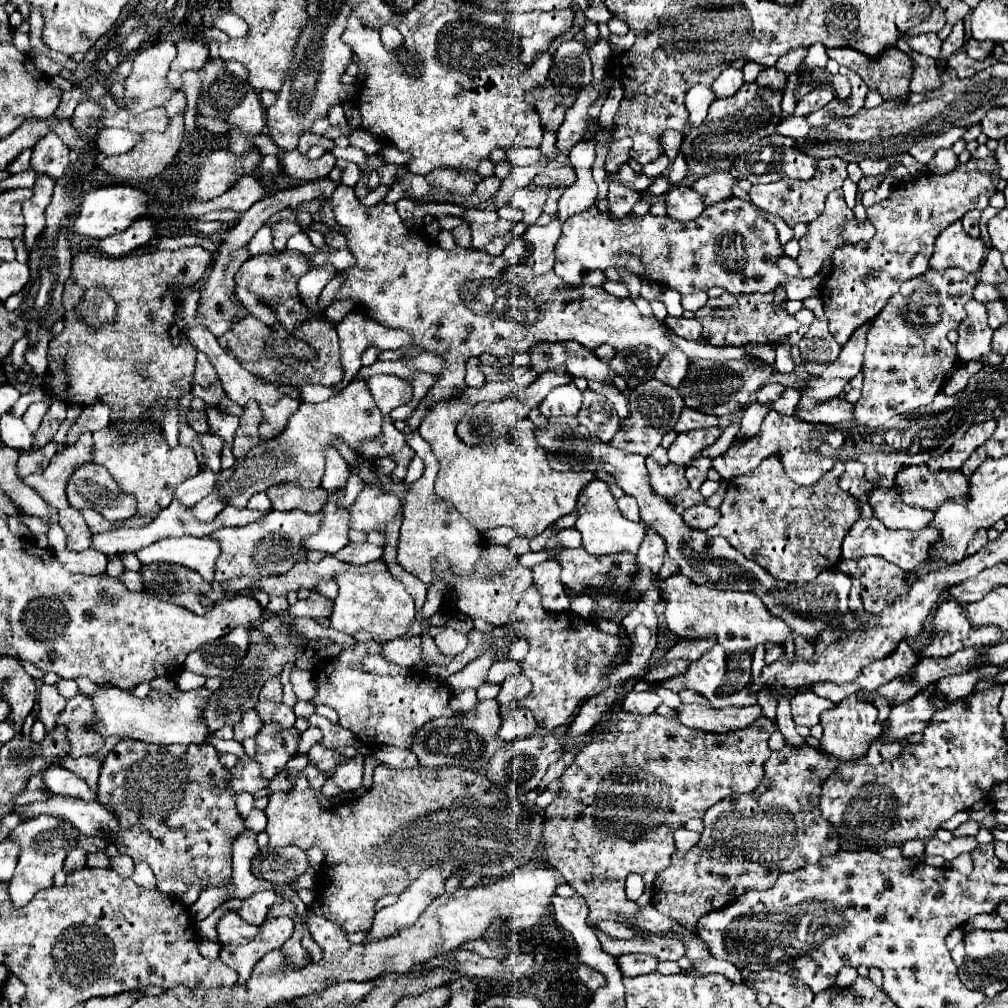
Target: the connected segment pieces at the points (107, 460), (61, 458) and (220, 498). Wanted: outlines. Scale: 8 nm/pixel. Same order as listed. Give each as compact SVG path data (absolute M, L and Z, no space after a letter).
M102 430L94 434L94 462L108 468L112 476L116 476L118 486L134 494L138 498L138 514L158 514L166 508L172 498L174 490L186 480L198 474L198 462L192 448L178 446L174 450L168 448L164 436L160 432L146 434L144 438L134 440L134 444L120 444L118 436L110 430Z
M76 446L76 450L56 454L44 472L30 474L28 478L24 478L24 482L30 488L38 490L48 504L56 508L68 508L66 484L72 476L72 470L76 470L76 466L90 462L92 462L92 446Z
M352 380L344 390L320 404L302 402L298 412L290 418L286 430L266 442L260 442L246 454L238 458L230 470L222 470L216 490L208 494L204 500L188 508L198 522L212 522L224 506L232 504L236 508L244 508L252 494L264 492L276 482L298 480L302 488L320 486L320 478L324 474L324 446L334 446L334 438L344 440L352 450L358 450L358 444L366 438L374 438L380 434L382 414L368 390L366 380Z

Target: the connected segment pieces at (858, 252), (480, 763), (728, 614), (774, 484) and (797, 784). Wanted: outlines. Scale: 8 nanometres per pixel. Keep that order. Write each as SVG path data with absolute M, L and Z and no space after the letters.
M986 145L979 146L972 154L972 158L966 164L958 164L956 170L942 176L924 172L916 178L910 178L908 182L898 184L896 190L886 200L866 208L868 220L876 226L876 236L870 242L858 242L856 246L840 246L840 250L836 250L836 254L832 256L832 274L828 276L822 292L830 334L840 346L848 342L848 338L858 326L874 318L884 308L888 298L896 294L896 290L904 280L916 278L928 270L928 262L934 252L934 240L948 224L952 224L954 220L960 220L968 210L974 210L974 208L984 210L988 206L990 196L996 192L996 186L1000 180L996 161L995 152L991 152Z
M486 700L482 704L478 702L472 712L462 712L452 718L438 718L434 722L424 724L424 728L418 730L414 736L412 752L418 756L418 762L424 768L460 766L468 770L482 770L502 744L502 740L498 738L500 726L502 718L498 712L498 702L496 700Z
M676 574L668 580L658 580L656 586L660 588L660 596L666 602L666 624L676 636L696 636L706 638L714 634L718 642L728 650L750 650L750 646L776 642L784 644L788 636L788 626L772 616L768 610L762 608L762 602L758 596L748 592L736 592L736 590L718 590L708 584L696 584L690 578Z
M772 454L756 470L732 478L720 506L720 520L710 534L724 536L776 580L814 580L822 570L838 564L842 540L860 518L858 502L838 486L842 472L844 466L834 466L820 482L804 488L786 476L780 456Z
M810 744L784 746L782 750L772 752L764 764L764 782L752 794L732 794L732 798L724 798L724 802L714 804L704 814L706 828L700 842L688 852L676 852L672 856L672 866L656 876L652 896L654 908L674 918L682 928L692 930L692 926L696 926L700 916L704 916L708 910L716 910L716 906L730 902L728 882L738 882L740 890L766 890L772 886L778 874L804 868L806 864L818 862L822 856L840 850L840 836L832 824L822 818L818 808L822 784L838 768L838 764L838 758L828 758L822 754L822 750Z

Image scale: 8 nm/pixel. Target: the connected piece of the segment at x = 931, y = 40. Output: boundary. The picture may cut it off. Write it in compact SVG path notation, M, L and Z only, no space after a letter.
M920 34L920 36L910 38L910 46L920 54L926 54L926 56L938 60L940 50L942 50L942 40L936 34Z

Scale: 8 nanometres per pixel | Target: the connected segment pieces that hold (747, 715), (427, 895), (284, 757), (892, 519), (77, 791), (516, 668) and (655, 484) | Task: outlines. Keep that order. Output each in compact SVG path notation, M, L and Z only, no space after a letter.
M694 700L684 702L678 710L678 720L688 728L700 728L708 732L732 732L750 726L756 722L756 718L762 716L762 708L746 706L746 708L734 708L726 706L720 710L714 710L710 706L702 706Z
M424 870L398 896L398 902L394 906L386 906L380 912L376 912L366 944L378 942L382 938L390 938L398 934L402 928L412 926L422 914L422 910L426 910L426 906L432 900L436 900L440 894L444 894L444 880L440 878L440 874L434 874L432 870Z
M274 722L260 728L256 734L256 762L262 766L266 780L284 770L286 762L298 752L298 740L300 734L296 728L280 730Z
M874 488L868 494L868 502L874 508L874 516L880 518L888 528L922 530L930 524L934 512L916 504L902 502L900 490L896 488Z
M52 768L46 770L44 774L44 784L50 792L60 794L60 796L74 796L74 798L82 798L82 800L94 800L96 792L76 774L72 774L66 768Z
M506 658L504 662L502 662L502 660L500 660L500 662L494 662L494 664L490 666L490 670L488 670L486 682L502 684L508 676L520 674L520 668L522 668L522 664L520 664L518 660L510 660L510 658Z
M646 458L646 466L650 472L650 482L652 488L668 498L674 496L676 492L688 488L688 482L684 478L684 466L676 466L676 464L658 464L654 458Z

